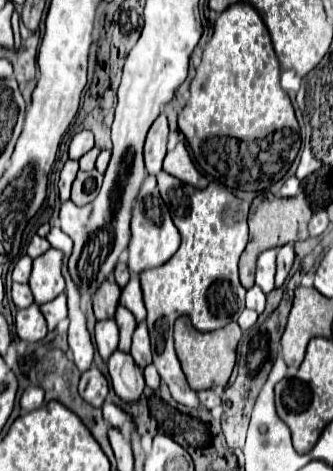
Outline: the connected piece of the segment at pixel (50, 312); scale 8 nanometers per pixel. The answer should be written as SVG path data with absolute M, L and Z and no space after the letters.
M64 292L58 294L58 298L42 304L40 310L42 310L42 314L44 314L46 322L48 322L48 330L54 330L56 324L66 318L66 294Z

